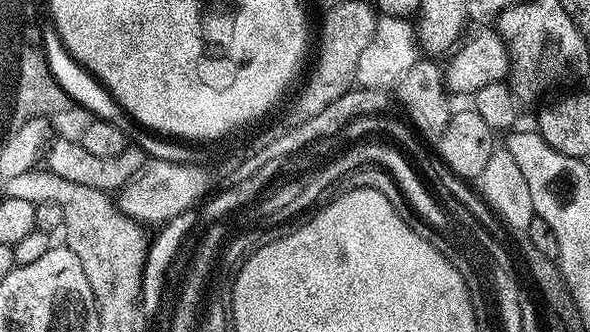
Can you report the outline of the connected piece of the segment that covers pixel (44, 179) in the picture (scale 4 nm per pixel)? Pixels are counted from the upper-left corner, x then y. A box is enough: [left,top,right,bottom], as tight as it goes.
[33,167,148,305]

